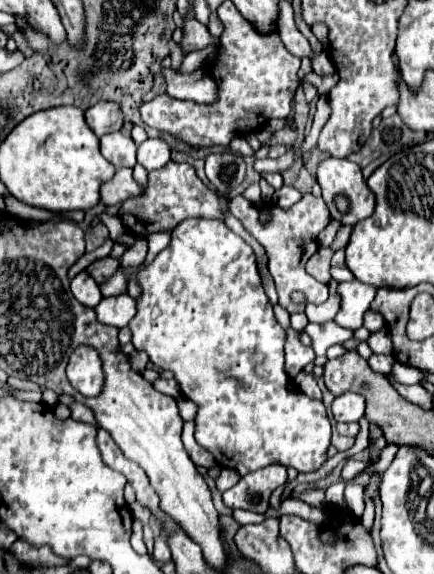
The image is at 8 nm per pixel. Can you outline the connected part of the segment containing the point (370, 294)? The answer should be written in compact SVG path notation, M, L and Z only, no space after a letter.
M350 281L350 283L340 283L338 291L342 295L342 309L336 315L336 321L342 321L342 327L346 329L356 331L360 327L362 315L376 297L376 289L360 281Z

